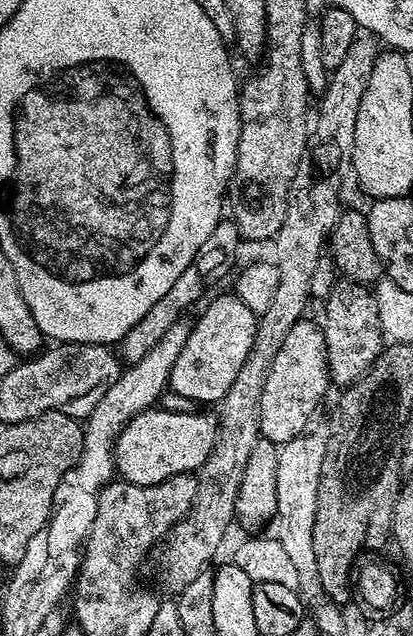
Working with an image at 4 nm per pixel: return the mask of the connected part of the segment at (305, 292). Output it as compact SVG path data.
M360 34L348 48L340 66L331 71L326 89L321 93L318 116L315 124L313 121L307 139L305 156L292 178L284 224L272 239L272 260L278 265L276 295L268 310L264 310L264 314L258 317L252 350L248 350L248 358L244 358L228 394L224 394L220 401L222 416L217 417L218 437L212 454L208 454L196 473L198 493L194 505L190 507L189 514L161 541L156 552L158 580L170 594L181 592L188 586L188 582L192 582L192 578L196 578L196 574L211 567L210 559L217 554L218 547L230 528L230 522L232 524L235 519L234 507L241 478L244 477L244 468L251 457L252 448L260 439L260 398L264 394L264 382L268 380L268 370L272 370L276 354L284 346L284 338L288 338L288 330L292 330L292 326L303 319L305 312L302 311L305 310L306 303L311 303L309 282L311 275L320 271L318 259L324 256L330 231L338 220L338 191L342 188L342 171L345 168L347 171L354 153L360 101L378 55L379 41L370 34Z

